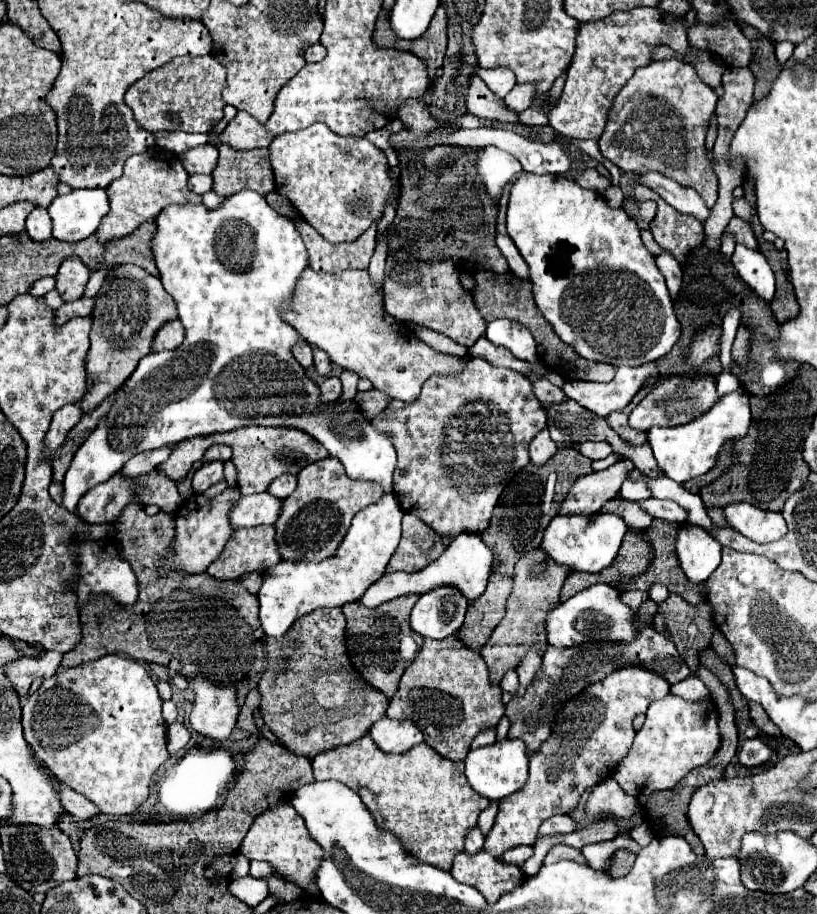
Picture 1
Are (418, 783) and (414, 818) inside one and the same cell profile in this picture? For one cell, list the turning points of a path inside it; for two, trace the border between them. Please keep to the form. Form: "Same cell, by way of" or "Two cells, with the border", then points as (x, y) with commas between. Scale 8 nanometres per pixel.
Same cell, by way of (418, 801)

